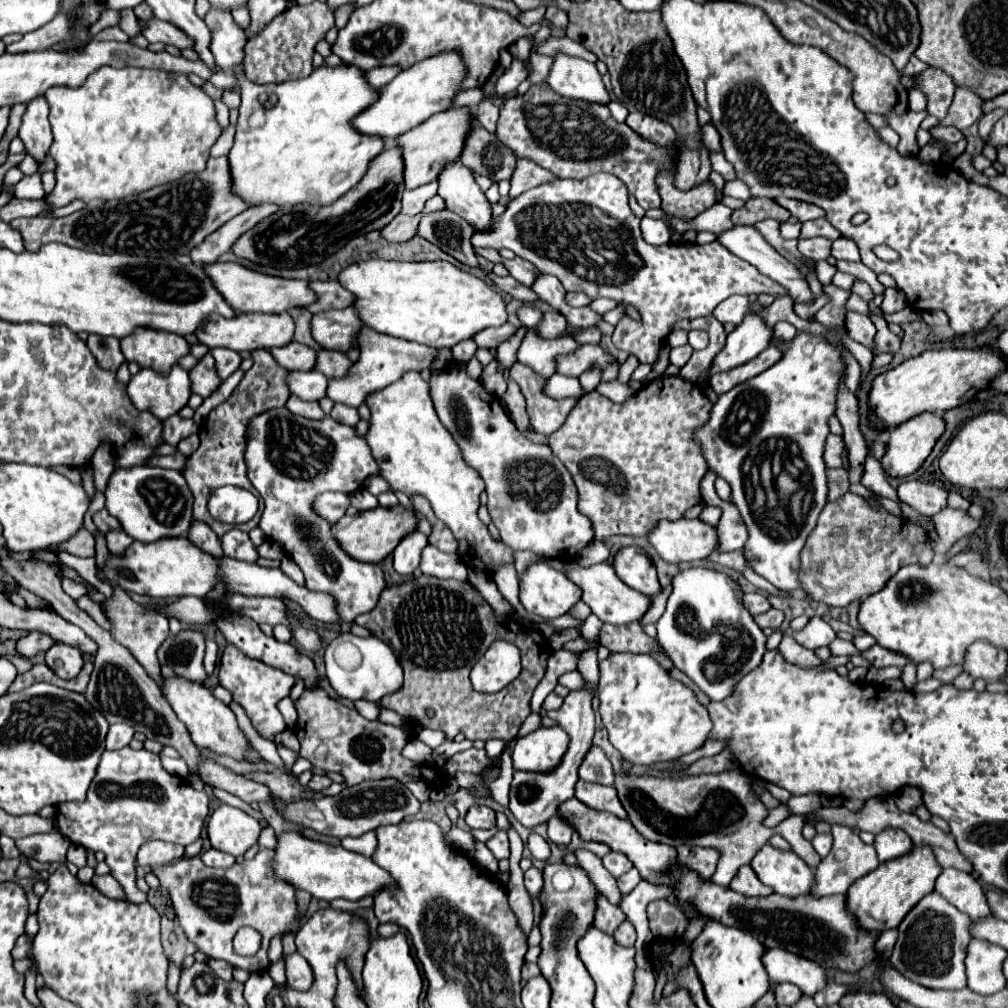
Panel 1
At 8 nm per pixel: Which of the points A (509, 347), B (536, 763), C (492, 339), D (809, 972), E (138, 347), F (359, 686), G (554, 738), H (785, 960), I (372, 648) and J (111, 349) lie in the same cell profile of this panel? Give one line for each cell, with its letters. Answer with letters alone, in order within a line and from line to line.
A
B G
C
D H
E
F I
J

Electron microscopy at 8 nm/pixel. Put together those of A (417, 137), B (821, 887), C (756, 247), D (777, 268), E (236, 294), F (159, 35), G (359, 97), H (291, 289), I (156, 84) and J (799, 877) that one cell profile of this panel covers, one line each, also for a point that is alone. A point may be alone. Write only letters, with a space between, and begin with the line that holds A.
A
B
C D
E H
F
G
I
J

